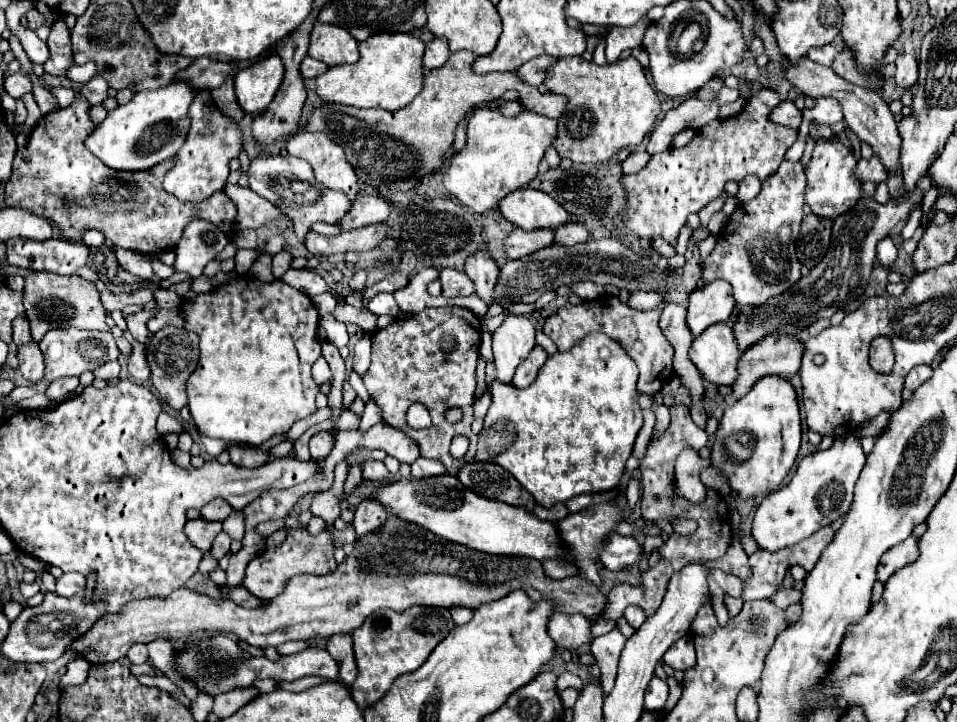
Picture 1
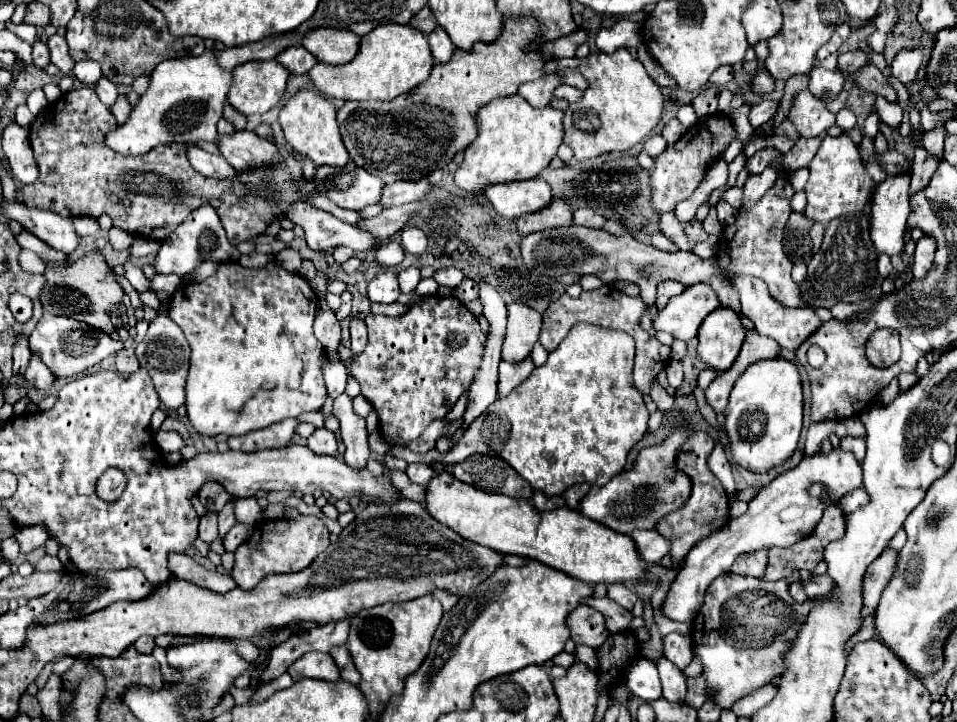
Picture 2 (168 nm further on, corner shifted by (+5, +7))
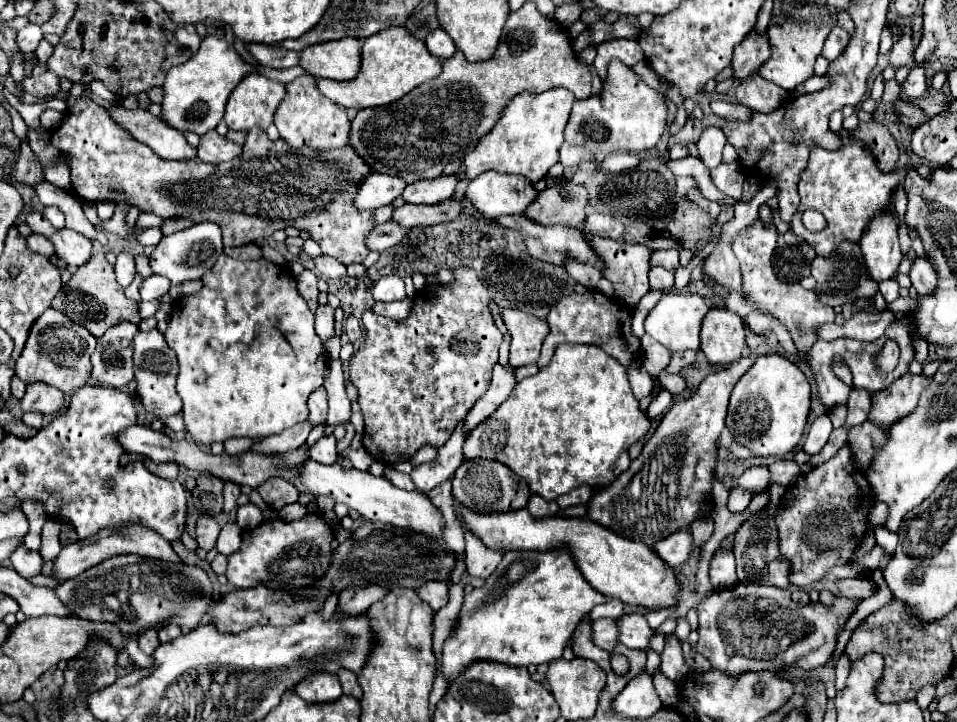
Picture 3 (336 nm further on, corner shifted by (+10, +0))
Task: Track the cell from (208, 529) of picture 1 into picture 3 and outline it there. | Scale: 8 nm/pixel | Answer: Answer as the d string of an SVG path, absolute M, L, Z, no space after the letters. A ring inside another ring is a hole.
M204 516L204 518L198 520L198 524L196 524L196 542L198 542L200 548L204 548L206 552L212 550L214 544L216 544L218 534L220 534L220 526L214 518Z

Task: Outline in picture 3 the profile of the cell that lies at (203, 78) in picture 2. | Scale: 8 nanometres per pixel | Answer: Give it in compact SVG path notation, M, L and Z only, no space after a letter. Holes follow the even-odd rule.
M218 30L214 36L206 36L202 40L198 54L194 54L184 64L172 66L166 72L166 80L162 86L164 98L162 98L160 120L170 128L180 130L182 134L194 132L202 136L208 130L214 130L224 116L224 106L230 92L248 72L252 72L252 66L248 66L236 54L234 46L222 38L222 30Z

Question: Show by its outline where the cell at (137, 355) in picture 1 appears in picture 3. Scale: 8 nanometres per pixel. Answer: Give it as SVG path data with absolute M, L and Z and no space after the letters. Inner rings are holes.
M118 326L110 328L102 338L98 338L96 352L92 354L92 376L102 386L110 388L122 388L132 382L132 346L122 344Z

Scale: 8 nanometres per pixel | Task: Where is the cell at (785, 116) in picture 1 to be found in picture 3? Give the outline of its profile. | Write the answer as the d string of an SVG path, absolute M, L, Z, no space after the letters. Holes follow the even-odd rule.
M712 100L712 112L726 118L726 120L736 120L736 122L750 122L752 120L752 110L744 104L730 104L722 100Z

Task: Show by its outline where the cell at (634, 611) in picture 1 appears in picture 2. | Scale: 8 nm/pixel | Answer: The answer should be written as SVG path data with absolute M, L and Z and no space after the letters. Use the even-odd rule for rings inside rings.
M615 583L615 585L609 585L607 589L607 597L617 601L619 605L623 605L625 609L633 609L635 601L637 601L637 595L633 589L629 589L627 585L621 585L621 583Z

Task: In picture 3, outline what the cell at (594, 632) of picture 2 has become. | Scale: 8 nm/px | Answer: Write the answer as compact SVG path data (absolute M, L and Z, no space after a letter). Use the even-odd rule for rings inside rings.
M612 618L594 620L590 626L592 626L592 642L598 648L612 650L616 646L616 642L618 642L618 630L616 630L616 624L614 624Z

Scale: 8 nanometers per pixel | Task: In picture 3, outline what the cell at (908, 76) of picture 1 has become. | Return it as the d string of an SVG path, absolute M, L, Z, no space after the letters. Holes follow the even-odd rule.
M912 66L908 78L902 82L902 90L908 98L918 98L928 90L926 84L926 76L924 76L924 68L922 66Z

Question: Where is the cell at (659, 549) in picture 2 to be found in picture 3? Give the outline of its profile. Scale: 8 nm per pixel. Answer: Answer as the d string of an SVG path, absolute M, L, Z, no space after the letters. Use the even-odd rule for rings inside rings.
M678 530L676 534L670 534L668 538L662 538L660 542L656 542L652 550L666 566L676 568L688 560L690 550L692 550L692 536L690 532L684 534L682 530Z

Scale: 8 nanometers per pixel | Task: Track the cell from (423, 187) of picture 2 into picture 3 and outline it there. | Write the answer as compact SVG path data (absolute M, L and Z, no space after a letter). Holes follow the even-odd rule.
M438 176L434 180L420 180L414 184L408 184L402 192L404 202L408 204L426 204L426 206L434 206L440 204L444 200L448 200L454 192L456 186L456 176Z

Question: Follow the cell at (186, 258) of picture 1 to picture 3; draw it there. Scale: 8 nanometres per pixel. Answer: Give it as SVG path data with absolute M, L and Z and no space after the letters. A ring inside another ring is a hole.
M200 222L186 230L164 236L150 254L150 268L154 274L166 276L172 284L182 284L184 280L200 280L204 272L216 264L220 254L222 254L220 228L212 222Z

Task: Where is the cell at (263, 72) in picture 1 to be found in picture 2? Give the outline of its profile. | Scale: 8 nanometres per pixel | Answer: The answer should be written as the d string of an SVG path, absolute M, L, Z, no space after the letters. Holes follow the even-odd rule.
M249 61L243 63L241 67L233 69L235 79L229 91L227 101L243 115L253 115L253 113L267 113L269 109L277 107L279 101L283 99L285 87L287 87L287 79L289 79L289 71L285 67L281 67L277 61Z

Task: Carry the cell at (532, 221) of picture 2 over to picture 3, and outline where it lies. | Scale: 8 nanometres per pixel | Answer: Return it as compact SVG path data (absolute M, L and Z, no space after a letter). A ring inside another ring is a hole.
M550 184L524 212L526 218L540 226L572 226L580 228L586 218L586 204L590 196L582 184Z

